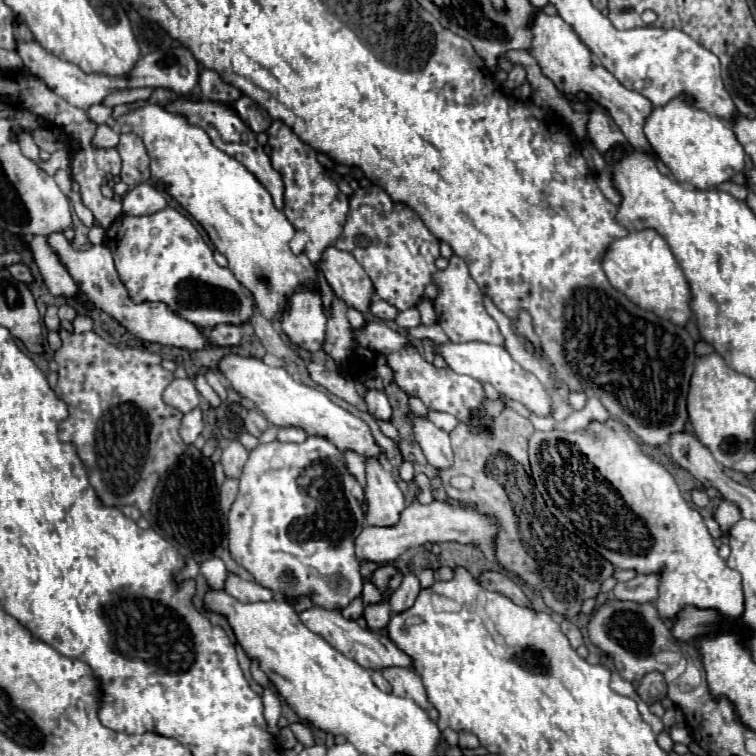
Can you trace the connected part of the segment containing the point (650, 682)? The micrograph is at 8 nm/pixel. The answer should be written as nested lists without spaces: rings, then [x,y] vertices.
[[[650,672],[640,680],[638,694],[646,704],[652,704],[654,700],[660,700],[666,696],[666,680],[660,672]]]

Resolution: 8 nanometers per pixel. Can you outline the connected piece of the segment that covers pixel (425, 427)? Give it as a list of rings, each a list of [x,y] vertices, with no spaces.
[[[408,412],[408,418],[414,426],[414,438],[420,444],[426,460],[436,468],[448,468],[452,466],[452,448],[448,432],[434,426],[426,416],[418,416]]]

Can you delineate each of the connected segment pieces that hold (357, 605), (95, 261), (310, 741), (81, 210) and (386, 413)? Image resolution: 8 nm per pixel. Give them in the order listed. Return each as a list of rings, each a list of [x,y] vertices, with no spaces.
[[[358,596],[358,598],[354,598],[354,600],[342,610],[342,616],[348,618],[348,620],[358,620],[360,614],[362,614],[362,606],[364,606],[364,602],[362,602],[362,598]]]
[[[62,232],[50,234],[48,244],[58,252],[62,264],[68,268],[74,282],[88,296],[88,300],[96,308],[102,308],[106,314],[110,314],[114,320],[118,320],[122,326],[126,326],[136,338],[142,338],[148,342],[158,342],[164,346],[188,348],[188,350],[204,350],[204,348],[212,346],[208,340],[208,332],[204,332],[200,326],[196,326],[196,324],[184,320],[182,316],[178,316],[176,312],[172,312],[168,308],[168,304],[164,304],[164,302],[140,302],[140,304],[132,302],[126,286],[122,284],[122,280],[116,272],[112,254],[104,244],[92,246],[90,250],[84,250],[84,252],[74,250]]]
[[[292,722],[290,724],[290,730],[294,732],[296,740],[304,746],[314,746],[314,734],[312,734],[312,728],[306,724],[306,722]]]
[[[70,194],[70,200],[72,200],[72,206],[74,206],[74,212],[78,214],[78,218],[88,226],[88,228],[92,228],[94,226],[94,218],[92,218],[92,212],[82,204],[82,200],[80,200],[80,196],[78,194]]]
[[[366,388],[364,400],[366,400],[366,404],[368,404],[372,416],[376,416],[376,418],[384,418],[384,420],[390,420],[392,408],[390,408],[390,402],[388,402],[388,398],[386,398],[386,394],[384,394],[382,390]]]

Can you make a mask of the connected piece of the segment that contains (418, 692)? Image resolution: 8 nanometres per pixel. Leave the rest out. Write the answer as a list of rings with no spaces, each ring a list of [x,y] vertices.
[[[388,666],[380,670],[382,676],[392,684],[392,692],[396,696],[404,696],[404,698],[412,698],[418,706],[424,706],[424,710],[428,708],[428,700],[426,700],[426,690],[422,686],[420,676],[416,674],[416,670],[412,666],[402,668],[402,666]]]

